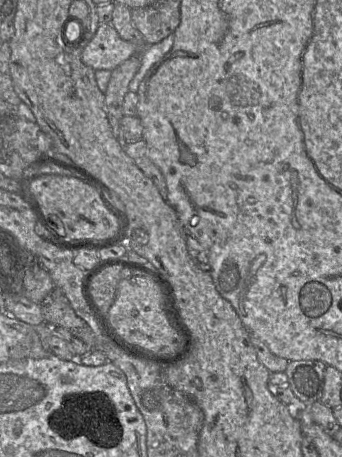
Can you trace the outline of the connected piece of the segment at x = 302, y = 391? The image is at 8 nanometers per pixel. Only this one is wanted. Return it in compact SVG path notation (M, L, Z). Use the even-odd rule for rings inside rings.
M320 360L289 361L285 374L297 397L298 405L306 406L320 401L326 364Z

